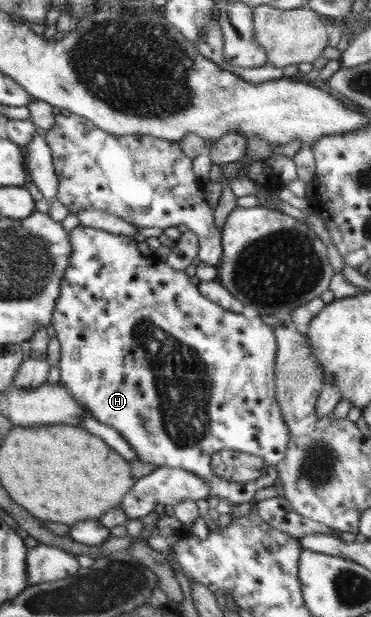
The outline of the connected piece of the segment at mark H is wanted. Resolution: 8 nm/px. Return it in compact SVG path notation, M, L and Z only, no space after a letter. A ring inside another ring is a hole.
M81 225L71 230L69 241L71 244L69 265L65 268L60 283L60 296L56 301L51 320L52 328L56 331L56 338L61 346L60 378L62 385L68 389L68 393L72 394L72 397L76 398L76 401L82 404L82 407L86 408L95 420L120 433L136 452L138 461L152 463L158 467L180 468L193 472L209 486L209 496L218 496L239 505L252 500L254 494L261 488L274 485L278 479L276 466L286 456L290 434L288 426L284 424L280 405L276 401L276 382L273 374L277 344L273 327L261 321L260 316L250 320L242 313L229 311L212 302L207 296L202 296L198 285L190 281L186 271L170 267L163 260L162 253L148 258L142 256L133 237L116 235L99 228ZM223 449L238 450L262 458L266 463L266 471L255 481L245 483L218 476L212 471L211 459L214 452Z

